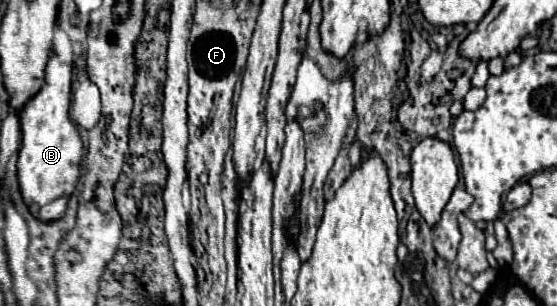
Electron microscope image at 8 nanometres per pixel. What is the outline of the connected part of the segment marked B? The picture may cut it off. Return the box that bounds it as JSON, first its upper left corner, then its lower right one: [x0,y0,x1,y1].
[18,52,84,222]

